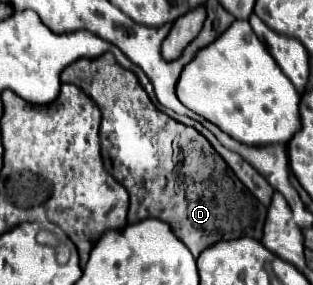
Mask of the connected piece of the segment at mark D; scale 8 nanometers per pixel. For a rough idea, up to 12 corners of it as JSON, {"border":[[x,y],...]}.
{"border":[[111,52],[61,80],[99,106],[105,170],[129,222],[159,218],[197,258],[261,240],[267,208]]}

